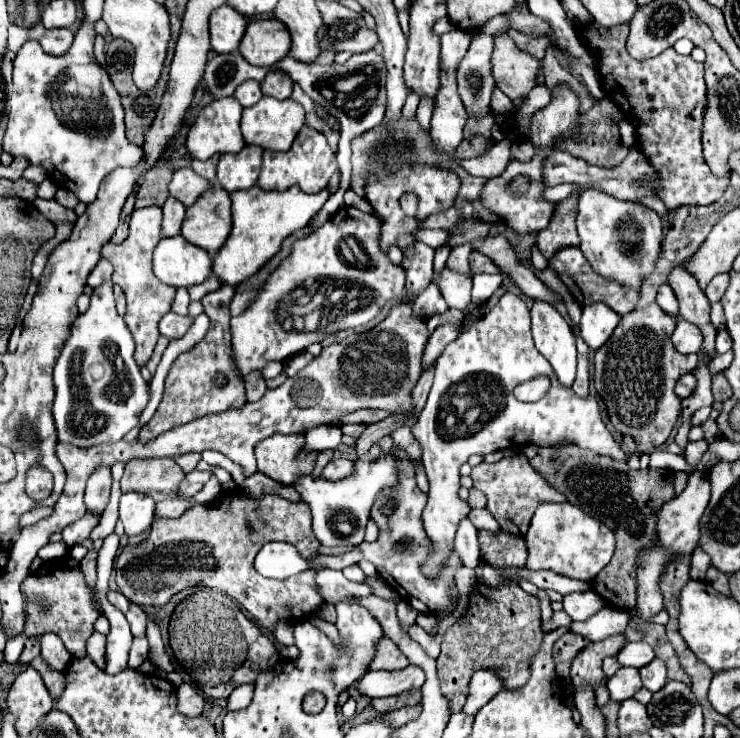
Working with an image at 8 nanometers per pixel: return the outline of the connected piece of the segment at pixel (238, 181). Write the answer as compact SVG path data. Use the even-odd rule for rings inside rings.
M245 146L237 154L223 154L217 164L217 182L227 190L249 190L261 172L263 150L257 146Z

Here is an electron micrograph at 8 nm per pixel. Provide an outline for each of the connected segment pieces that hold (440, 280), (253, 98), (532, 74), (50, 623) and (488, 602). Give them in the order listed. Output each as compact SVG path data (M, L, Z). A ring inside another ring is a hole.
M445 266L441 274L433 274L431 282L438 285L449 308L463 311L469 304L471 286L473 286L473 280L469 274L457 274Z
M247 80L245 84L241 84L239 88L237 88L237 92L235 92L235 98L237 98L237 102L243 106L243 108L249 108L249 106L253 106L253 104L257 104L259 100L261 100L261 88L259 88L259 84L255 82L255 80Z
M495 34L495 50L491 56L493 78L513 102L527 100L539 76L539 64L533 56L521 52L507 34Z
M61 556L51 562L41 564L41 568L31 574L21 584L25 596L25 634L39 636L45 632L55 632L73 658L87 656L85 642L95 632L93 622L99 618L99 610L93 608L93 594L87 586L83 572L71 556Z
M517 582L493 588L477 584L469 594L465 614L443 634L441 654L437 658L441 692L449 700L451 712L463 708L469 694L469 680L481 668L495 670L503 688L521 688L529 680L529 658L539 650L541 640L541 612L535 596L523 592Z

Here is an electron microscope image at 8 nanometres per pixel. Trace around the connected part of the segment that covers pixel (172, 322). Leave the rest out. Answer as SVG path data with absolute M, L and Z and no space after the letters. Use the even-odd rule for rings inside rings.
M167 312L161 320L159 320L159 332L163 336L167 336L169 340L177 340L183 338L185 332L191 328L193 318L189 316L177 316L175 312Z

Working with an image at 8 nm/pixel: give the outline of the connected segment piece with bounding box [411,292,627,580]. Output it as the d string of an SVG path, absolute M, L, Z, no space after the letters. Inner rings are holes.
M505 292L491 312L463 330L459 338L443 350L437 360L435 382L431 386L427 404L421 410L421 416L413 424L411 432L421 442L423 464L429 478L429 500L423 510L423 528L431 544L431 554L421 564L421 572L427 580L441 578L441 572L453 548L457 526L461 518L465 518L471 510L469 504L463 502L457 494L459 468L469 460L469 456L485 456L497 450L521 446L525 442L537 446L553 446L567 438L581 448L627 462L625 448L603 424L597 402L591 396L587 400L581 400L571 388L563 388L557 382L551 364L537 352L533 344L529 308L513 292ZM537 376L547 376L551 380L551 388L543 396L543 400L535 404L515 400L513 388ZM469 392L477 394L477 404L471 408L469 414L465 414L465 420L461 420L457 418L451 398L455 394L463 396Z

